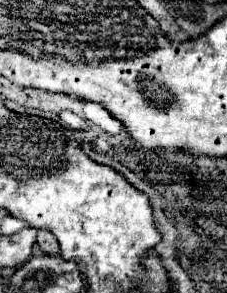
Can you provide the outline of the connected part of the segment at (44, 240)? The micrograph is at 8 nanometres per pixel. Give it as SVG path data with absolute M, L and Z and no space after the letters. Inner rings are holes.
M37 231L37 245L47 255L59 255L59 243L55 235L49 235L49 231Z

